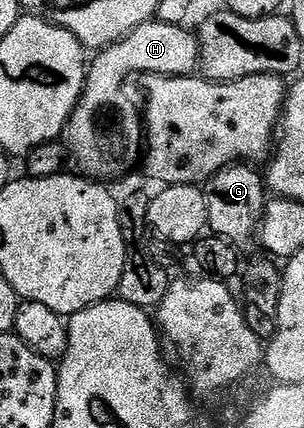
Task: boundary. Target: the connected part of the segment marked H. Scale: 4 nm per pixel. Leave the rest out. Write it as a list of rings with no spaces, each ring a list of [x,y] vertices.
[[[152,20],[94,55],[87,71],[87,82],[83,85],[83,94],[67,121],[67,129],[61,135],[70,161],[75,161],[86,177],[92,180],[119,178],[134,164],[135,153],[138,150],[140,153],[141,148],[127,139],[127,114],[119,110],[119,89],[130,74],[194,75],[199,66],[199,39],[187,29],[186,25],[174,26]]]

